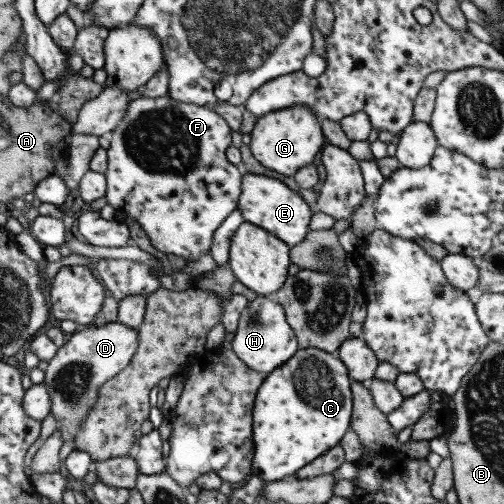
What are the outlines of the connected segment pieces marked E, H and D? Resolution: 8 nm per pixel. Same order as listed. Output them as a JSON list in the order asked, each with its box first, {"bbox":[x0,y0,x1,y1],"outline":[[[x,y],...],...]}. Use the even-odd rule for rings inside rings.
[{"bbox":[237,174,312,247],"outline":[[[255,174],[242,175],[237,210],[241,210],[243,221],[265,229],[289,247],[303,240],[312,216],[309,206],[297,192],[287,188],[278,179]]]},{"bbox":[230,296,298,373],"outline":[[[257,296],[247,302],[240,312],[237,327],[230,340],[231,350],[247,367],[257,372],[268,373],[289,360],[298,349],[292,328],[287,324],[281,305]]]},{"bbox":[44,322,137,443],"outline":[[[111,322],[76,331],[57,348],[57,352],[44,371],[45,390],[49,394],[50,414],[57,423],[61,443],[73,442],[89,410],[97,400],[101,384],[123,370],[137,348],[137,332],[121,322]]]}]

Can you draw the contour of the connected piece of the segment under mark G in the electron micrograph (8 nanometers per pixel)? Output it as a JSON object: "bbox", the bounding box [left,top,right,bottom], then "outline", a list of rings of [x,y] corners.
{"bbox":[248,104,327,176],"outline":[[[301,104],[256,117],[253,129],[248,134],[251,139],[248,148],[253,158],[279,176],[292,176],[299,168],[315,164],[319,152],[327,144],[318,119],[307,105]]]}

